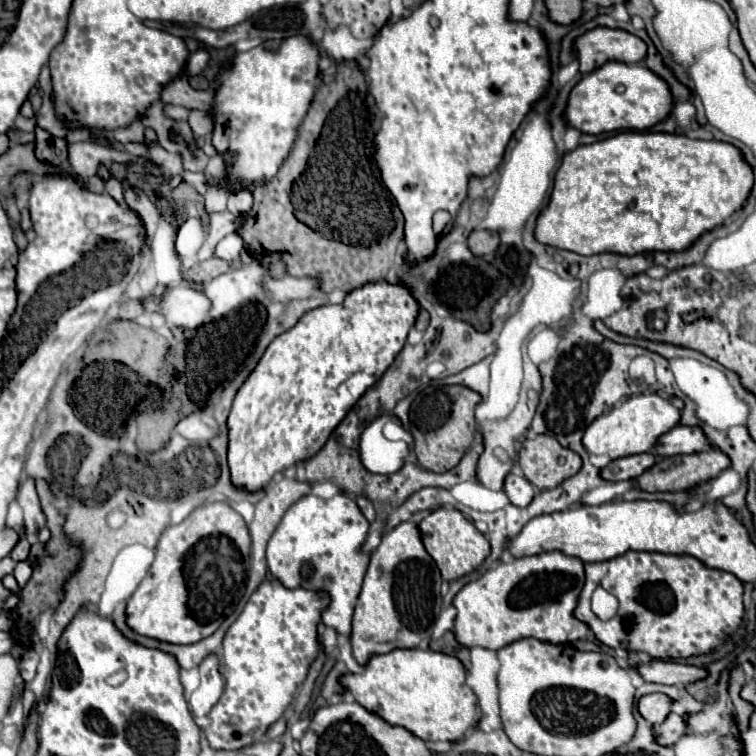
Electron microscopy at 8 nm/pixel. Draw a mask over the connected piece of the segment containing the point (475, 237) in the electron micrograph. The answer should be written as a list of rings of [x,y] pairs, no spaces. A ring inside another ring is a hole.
[[[472,231],[468,237],[468,247],[474,255],[494,253],[500,245],[500,235],[496,231]],[[490,245],[490,247],[488,247]]]

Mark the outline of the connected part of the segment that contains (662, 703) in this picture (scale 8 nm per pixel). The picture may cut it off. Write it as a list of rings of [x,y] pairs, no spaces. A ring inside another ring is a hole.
[[[652,693],[652,695],[644,695],[638,699],[640,715],[652,725],[658,725],[668,717],[670,705],[672,705],[672,699],[664,693]]]

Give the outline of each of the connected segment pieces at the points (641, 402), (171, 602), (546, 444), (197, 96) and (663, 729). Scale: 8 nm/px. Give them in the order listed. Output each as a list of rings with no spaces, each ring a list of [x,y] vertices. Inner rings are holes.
[[[642,393],[636,397],[630,397],[628,401],[620,403],[612,411],[600,415],[584,433],[584,447],[588,453],[594,455],[610,455],[612,459],[636,455],[636,453],[648,453],[654,449],[660,435],[670,431],[680,421],[680,409],[676,409],[666,397],[660,397],[658,393]]]
[[[214,501],[200,505],[194,509],[182,523],[170,525],[156,549],[156,559],[148,571],[148,575],[142,579],[134,595],[128,599],[126,615],[128,625],[138,633],[152,639],[168,641],[168,643],[198,643],[200,639],[212,635],[220,623],[230,615],[236,607],[236,601],[240,601],[246,585],[248,575],[248,561],[250,561],[250,531],[244,523],[242,515],[238,515],[226,501]]]
[[[538,435],[518,445],[518,463],[532,485],[538,489],[554,489],[564,479],[576,475],[582,467],[578,453],[562,447],[550,435]],[[558,457],[566,457],[564,465],[558,465]]]
[[[180,75],[170,85],[164,87],[162,101],[168,103],[168,105],[180,105],[180,107],[186,107],[186,109],[210,111],[212,103],[214,103],[214,95],[216,95],[216,89],[196,91],[188,85],[186,75]]]
[[[670,713],[670,717],[660,727],[654,727],[654,731],[656,731],[656,739],[660,739],[660,743],[674,745],[676,741],[680,741],[686,735],[686,721],[682,715]]]

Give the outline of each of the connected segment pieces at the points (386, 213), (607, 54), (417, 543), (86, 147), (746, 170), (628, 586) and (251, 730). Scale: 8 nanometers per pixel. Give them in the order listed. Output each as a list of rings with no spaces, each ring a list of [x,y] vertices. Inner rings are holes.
[[[352,61],[332,63],[328,69],[324,69],[320,87],[316,89],[310,109],[298,127],[298,137],[292,145],[288,159],[280,165],[274,179],[270,179],[268,183],[264,181],[256,183],[252,191],[256,209],[252,215],[244,217],[244,225],[238,231],[246,243],[246,249],[260,263],[268,265],[278,257],[286,263],[288,275],[320,277],[322,291],[340,289],[348,293],[356,287],[362,287],[364,283],[384,281],[394,263],[398,243],[404,237],[404,217],[396,207],[392,195],[388,195],[388,189],[380,179],[380,173],[376,171],[376,161],[372,159],[372,139],[378,121],[374,121],[370,115],[366,95],[368,83],[358,63]],[[304,175],[306,175],[306,199],[304,199],[306,219],[304,217],[300,219],[298,217],[300,209],[294,207],[290,197],[294,185],[296,187],[302,185],[300,179]]]
[[[598,27],[576,39],[576,49],[580,57],[580,71],[582,75],[588,75],[608,61],[640,63],[644,61],[648,47],[640,37],[628,31]]]
[[[404,521],[388,531],[376,551],[364,577],[362,593],[352,619],[352,653],[366,665],[372,655],[394,649],[414,649],[424,637],[430,637],[434,619],[442,609],[440,571],[422,543],[416,521]]]
[[[88,141],[68,145],[68,165],[82,179],[94,177],[100,163],[110,165],[112,161],[120,161],[120,163],[128,164],[130,160],[131,157],[126,152],[88,143]]]
[[[626,131],[592,145],[580,145],[564,155],[554,177],[550,203],[536,221],[536,239],[550,247],[576,251],[578,255],[686,251],[700,235],[720,227],[734,211],[740,211],[752,187],[754,171],[744,161],[740,149],[730,143],[670,133]]]
[[[628,551],[604,563],[586,563],[586,585],[576,607],[576,617],[590,625],[596,639],[612,649],[628,649],[648,653],[652,659],[686,659],[692,655],[712,653],[718,649],[742,623],[744,615],[744,585],[732,573],[710,569],[692,555],[666,555],[666,553],[640,553]],[[596,587],[604,587],[618,599],[618,615],[610,621],[598,619],[590,609],[590,597]]]
[[[276,577],[264,579],[258,585],[258,589],[244,605],[240,617],[228,627],[222,641],[220,675],[224,677],[226,685],[222,697],[208,713],[212,723],[206,729],[206,737],[212,749],[242,749],[256,743],[266,735],[268,727],[292,705],[294,693],[298,691],[298,683],[304,683],[310,665],[318,657],[318,625],[322,621],[322,611],[328,605],[328,593],[302,587],[288,589]]]

